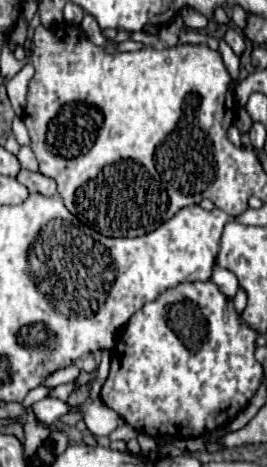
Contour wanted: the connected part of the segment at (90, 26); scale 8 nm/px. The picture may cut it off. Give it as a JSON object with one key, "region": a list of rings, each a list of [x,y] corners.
{"region":[[[85,16],[85,18],[83,18],[81,28],[85,30],[87,38],[89,38],[93,44],[97,44],[97,46],[111,46],[111,42],[107,42],[107,40],[103,38],[99,24],[97,24],[97,22],[95,22],[91,16]]]}

